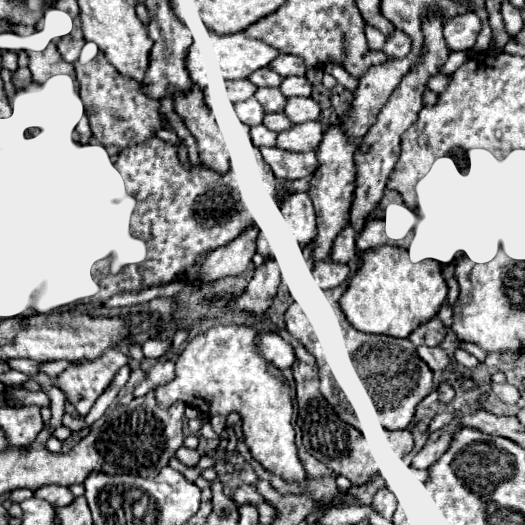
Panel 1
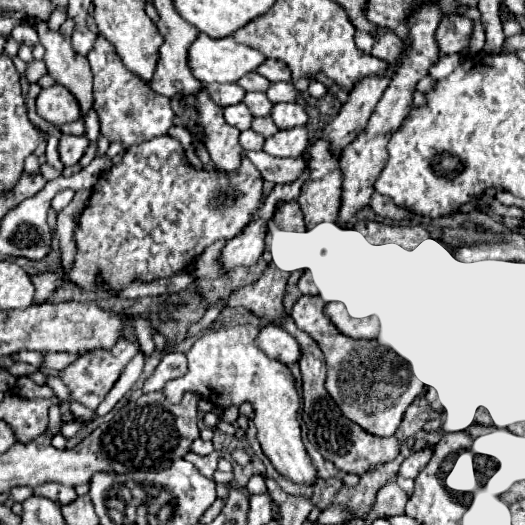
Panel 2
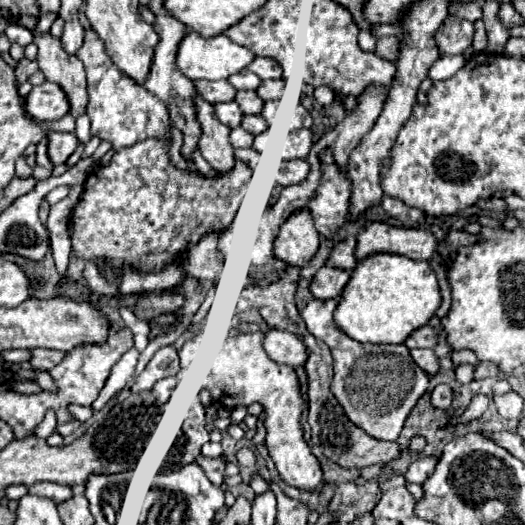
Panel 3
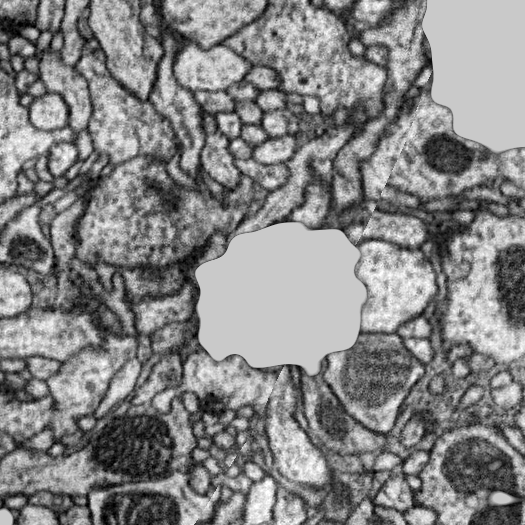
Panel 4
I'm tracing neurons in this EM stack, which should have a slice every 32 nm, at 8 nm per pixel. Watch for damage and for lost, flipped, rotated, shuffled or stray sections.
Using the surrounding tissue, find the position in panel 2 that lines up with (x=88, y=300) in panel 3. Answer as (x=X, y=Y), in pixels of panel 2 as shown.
(x=95, y=302)

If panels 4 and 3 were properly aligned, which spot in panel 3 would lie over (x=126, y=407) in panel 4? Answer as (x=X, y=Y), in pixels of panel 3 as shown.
(x=123, y=396)

